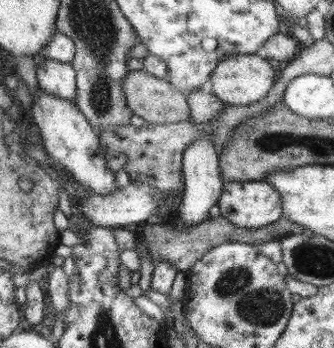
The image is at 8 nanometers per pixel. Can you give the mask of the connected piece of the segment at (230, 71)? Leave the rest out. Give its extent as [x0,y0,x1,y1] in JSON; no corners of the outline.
[208,54,275,106]

